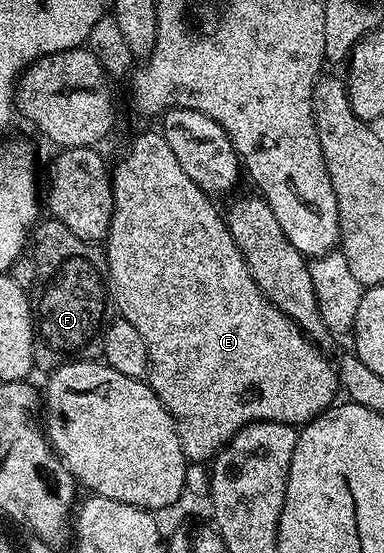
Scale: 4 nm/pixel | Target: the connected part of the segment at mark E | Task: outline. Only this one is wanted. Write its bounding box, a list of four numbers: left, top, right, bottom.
[103,130,339,463]

